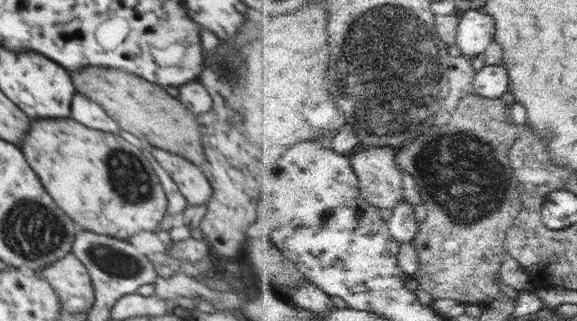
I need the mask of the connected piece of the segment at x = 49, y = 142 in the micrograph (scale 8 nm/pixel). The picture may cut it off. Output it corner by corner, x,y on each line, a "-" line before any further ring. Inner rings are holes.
71,118
61,120
33,120
31,130
21,146
29,167
38,175
45,190
73,222
85,231
129,240
142,231
156,231
163,216
168,212
168,200
160,183
153,162
147,159
145,149
126,142
121,136
91,130

